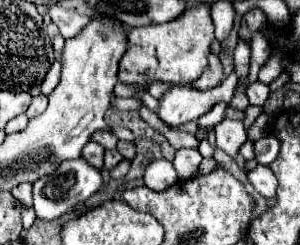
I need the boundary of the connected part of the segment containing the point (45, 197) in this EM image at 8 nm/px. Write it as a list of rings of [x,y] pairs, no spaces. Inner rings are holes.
[[[83,158],[65,160],[55,172],[51,172],[51,176],[43,176],[33,184],[33,198],[35,198],[33,208],[41,220],[55,220],[61,214],[69,212],[77,202],[83,202],[91,194],[101,190],[101,186],[103,186],[103,178],[99,168],[93,168]]]

